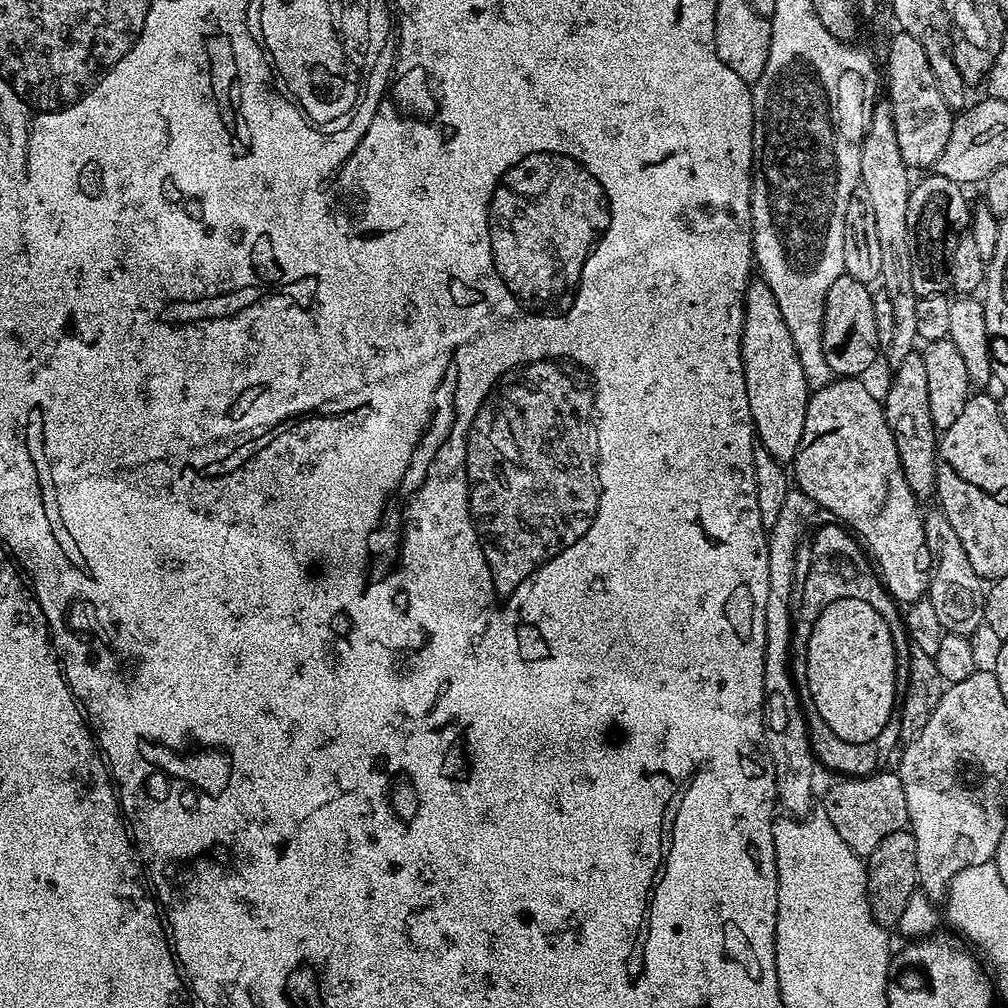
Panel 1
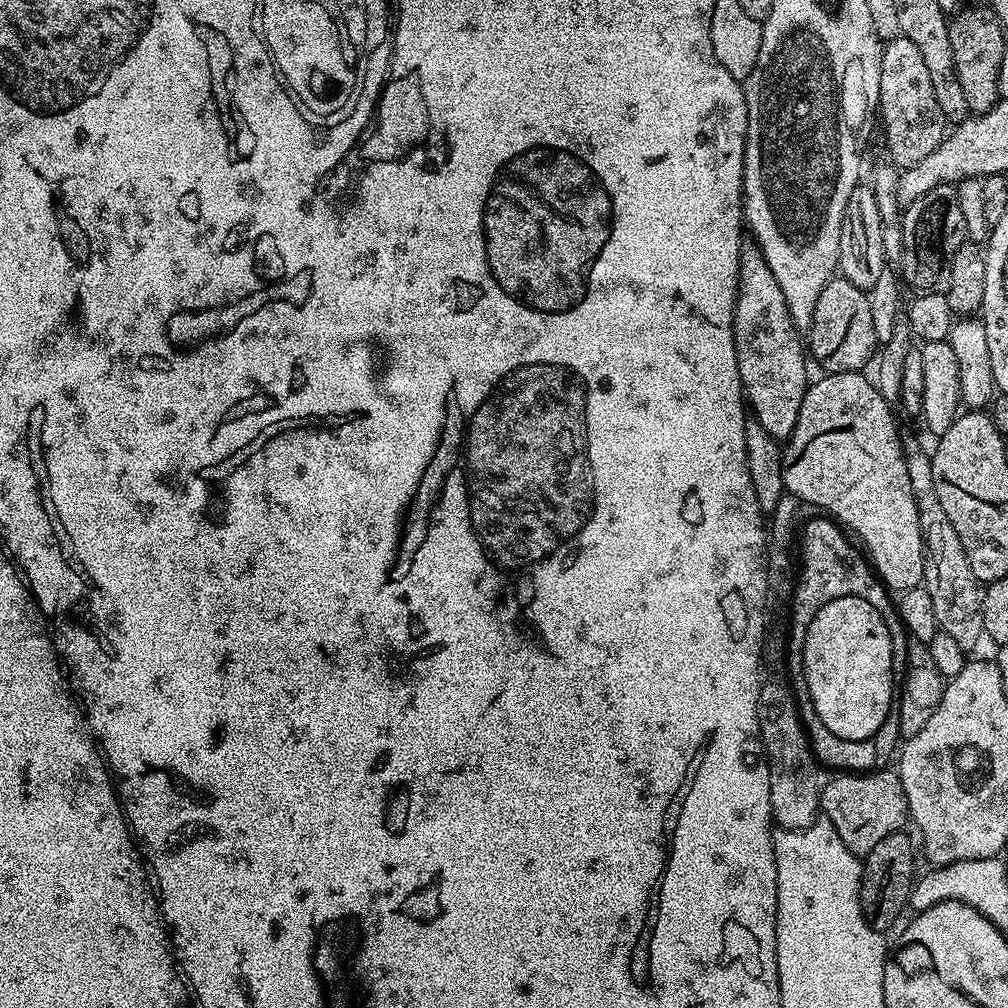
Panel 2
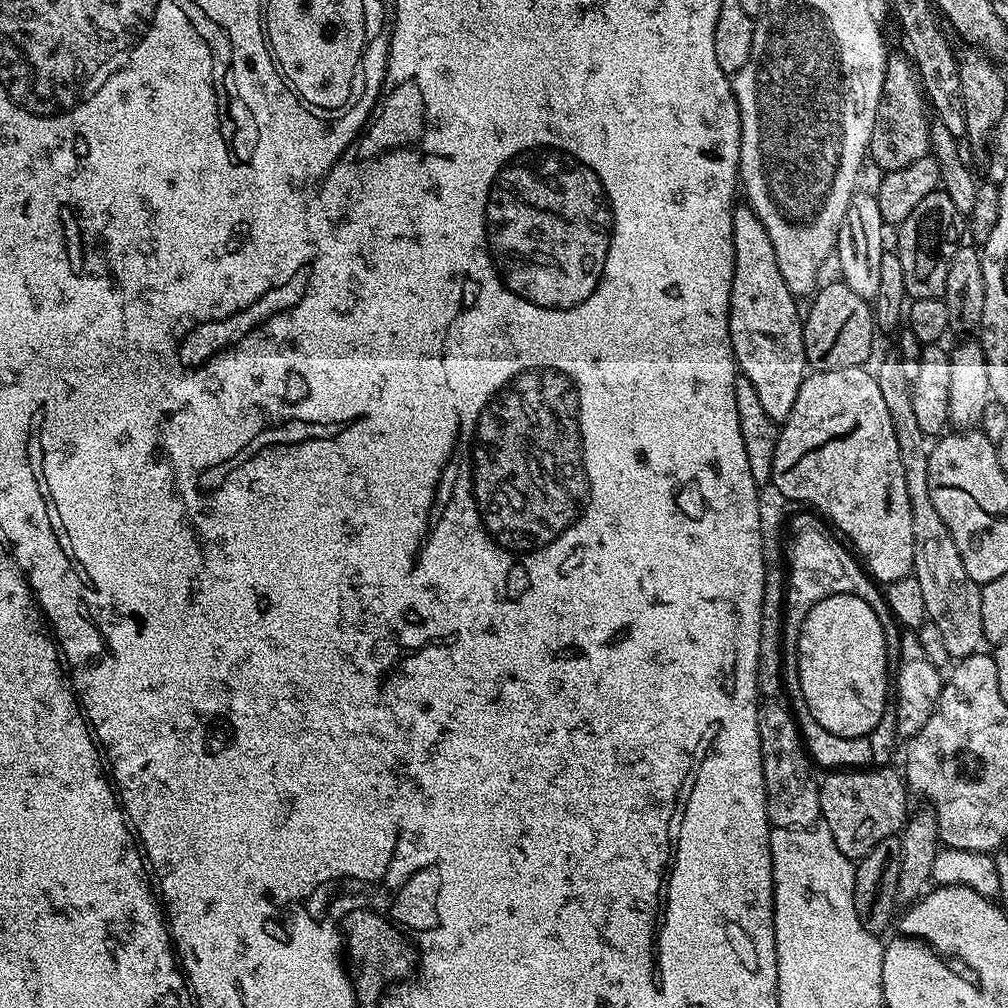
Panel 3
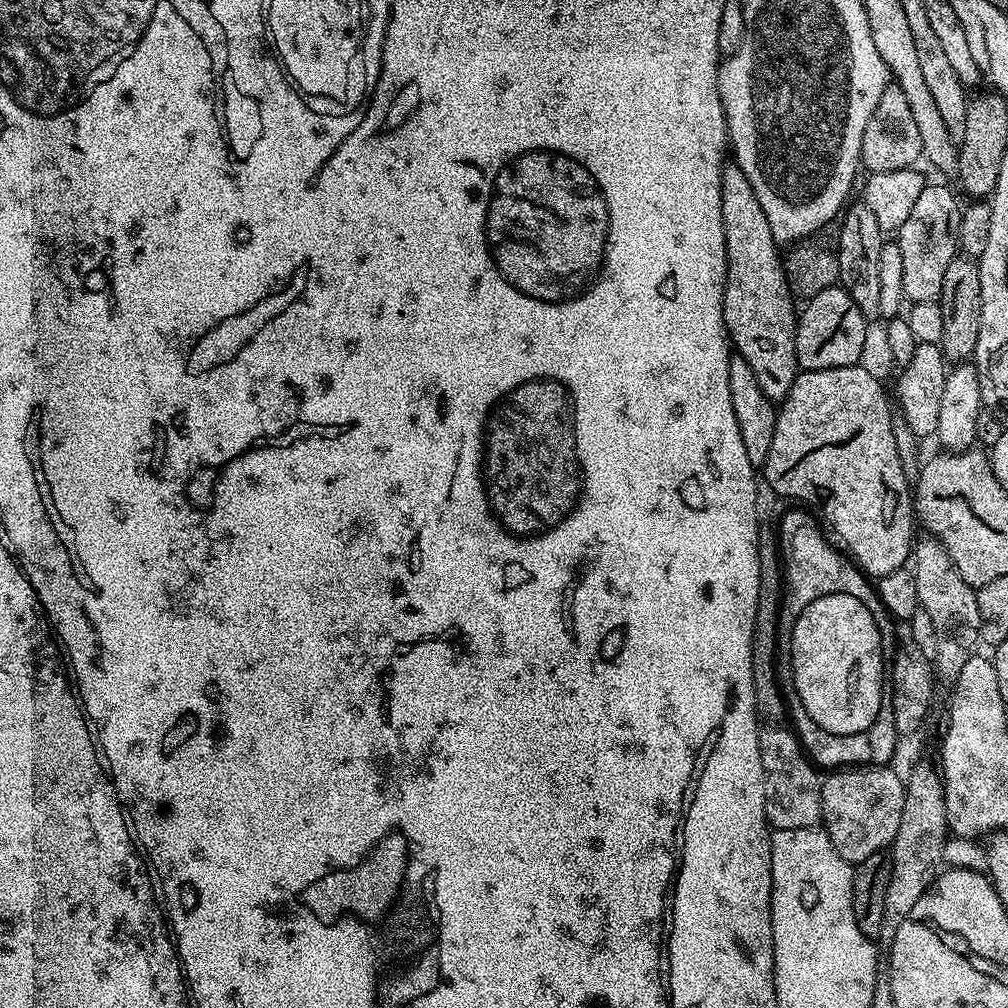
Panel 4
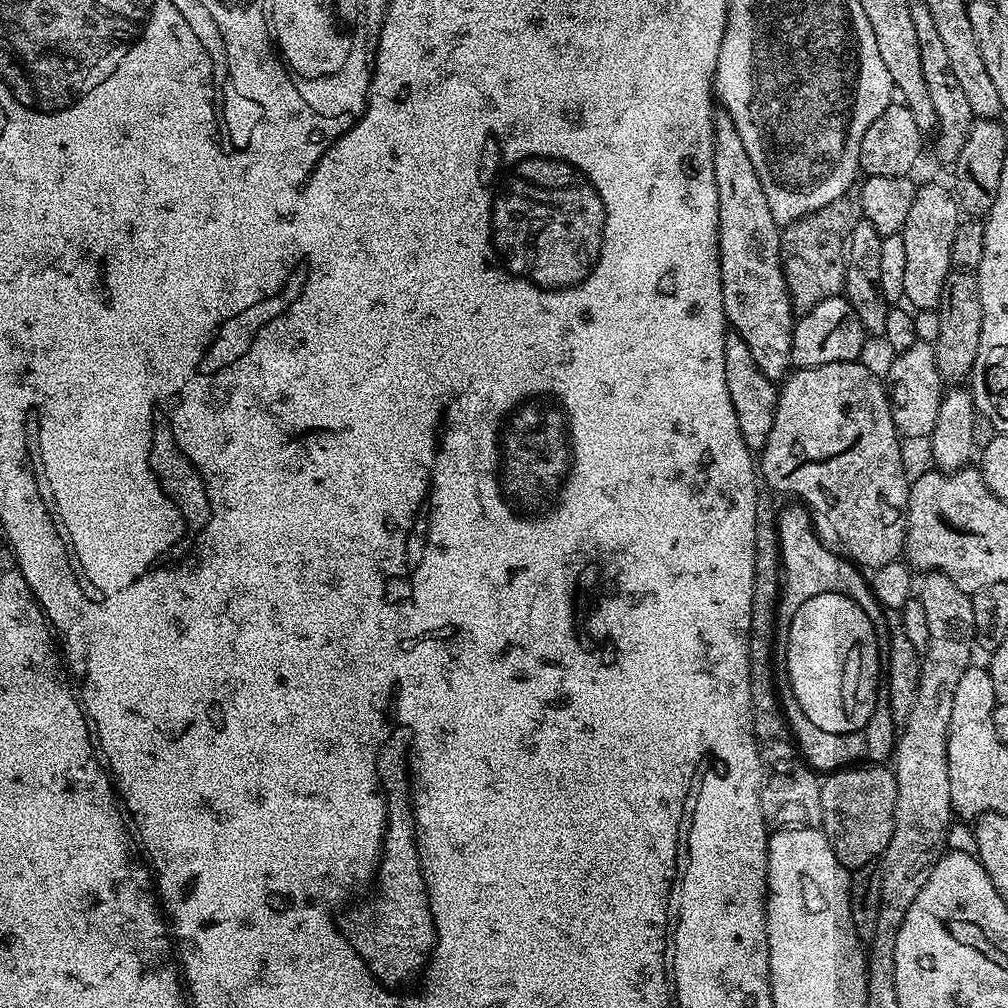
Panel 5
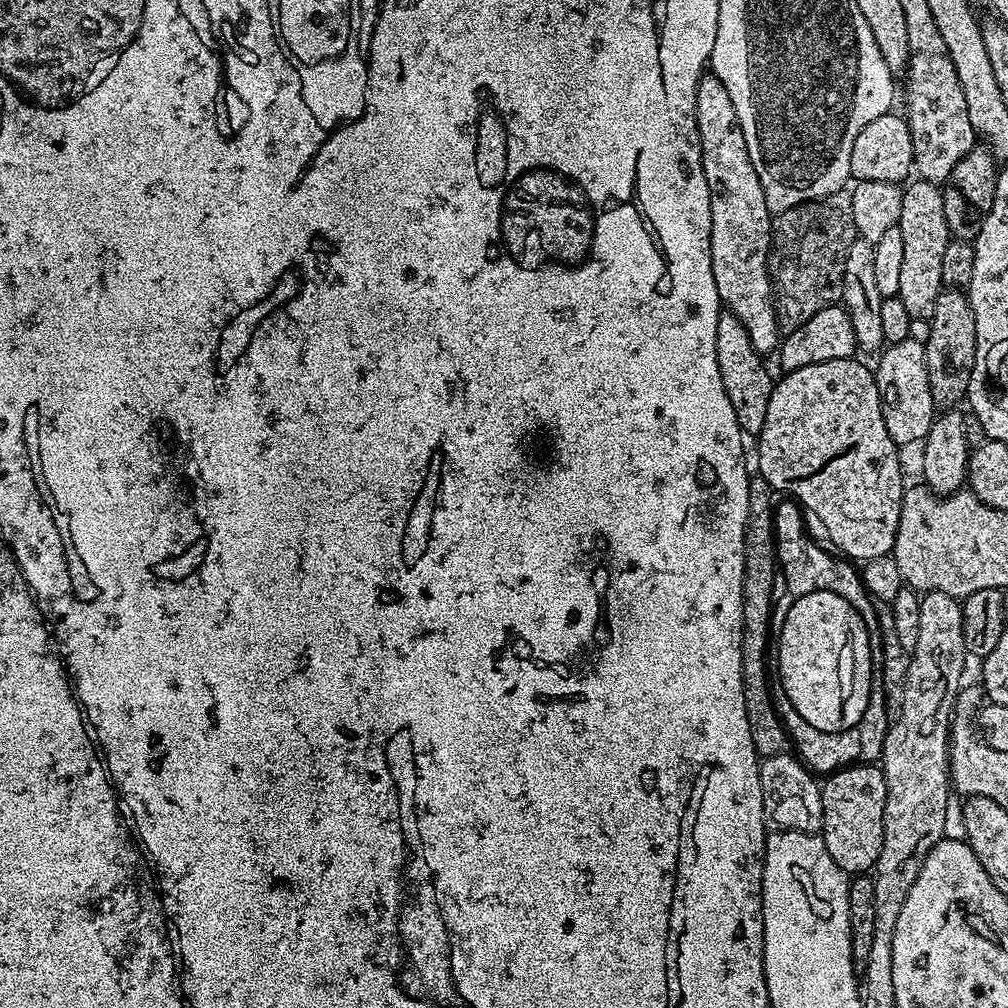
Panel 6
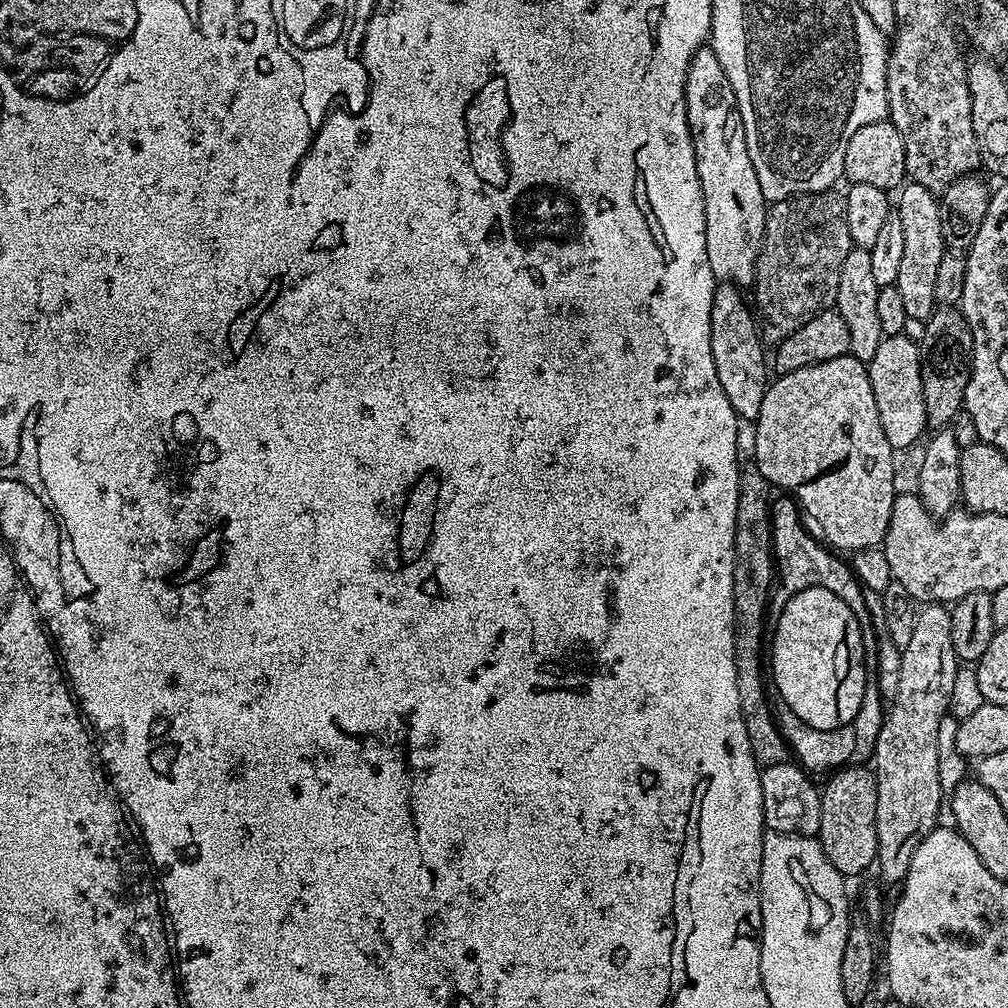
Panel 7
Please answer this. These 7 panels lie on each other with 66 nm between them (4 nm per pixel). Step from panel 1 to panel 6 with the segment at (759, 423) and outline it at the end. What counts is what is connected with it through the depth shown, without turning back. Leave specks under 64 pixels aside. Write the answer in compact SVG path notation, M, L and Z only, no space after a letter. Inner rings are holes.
M705 74L698 82L696 121L702 150L702 170L712 195L710 258L714 270L714 286L718 286L721 305L732 311L742 326L746 326L750 342L754 342L754 350L761 354L775 353L782 343L782 327L777 319L772 276L769 272L774 216L768 211L758 170L754 170L754 162L750 162L750 150L746 150L746 138L742 138L742 126L730 102L730 94L726 94L726 86L722 86L720 79L714 75Z

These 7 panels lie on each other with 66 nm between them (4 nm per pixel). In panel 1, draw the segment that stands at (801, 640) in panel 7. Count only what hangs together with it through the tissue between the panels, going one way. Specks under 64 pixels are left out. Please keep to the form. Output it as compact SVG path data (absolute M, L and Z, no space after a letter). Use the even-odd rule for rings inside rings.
M838 598L838 602L830 602L818 614L808 639L806 678L810 682L810 698L814 698L814 706L818 706L818 714L822 714L830 730L847 742L875 741L882 734L882 726L886 726L886 718L894 714L892 707L898 704L894 642L890 638L890 626L882 622L882 614L870 602L862 602L862 598Z

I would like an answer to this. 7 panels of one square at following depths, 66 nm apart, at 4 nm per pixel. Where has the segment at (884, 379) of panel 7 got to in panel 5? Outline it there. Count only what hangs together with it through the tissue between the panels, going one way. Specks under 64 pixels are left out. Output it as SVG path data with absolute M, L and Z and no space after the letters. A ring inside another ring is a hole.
M916 340L910 350L899 353L888 368L886 391L892 406L892 417L897 433L912 440L931 437L934 422L938 422L938 406L942 395L942 381L934 362L934 347L931 343Z

